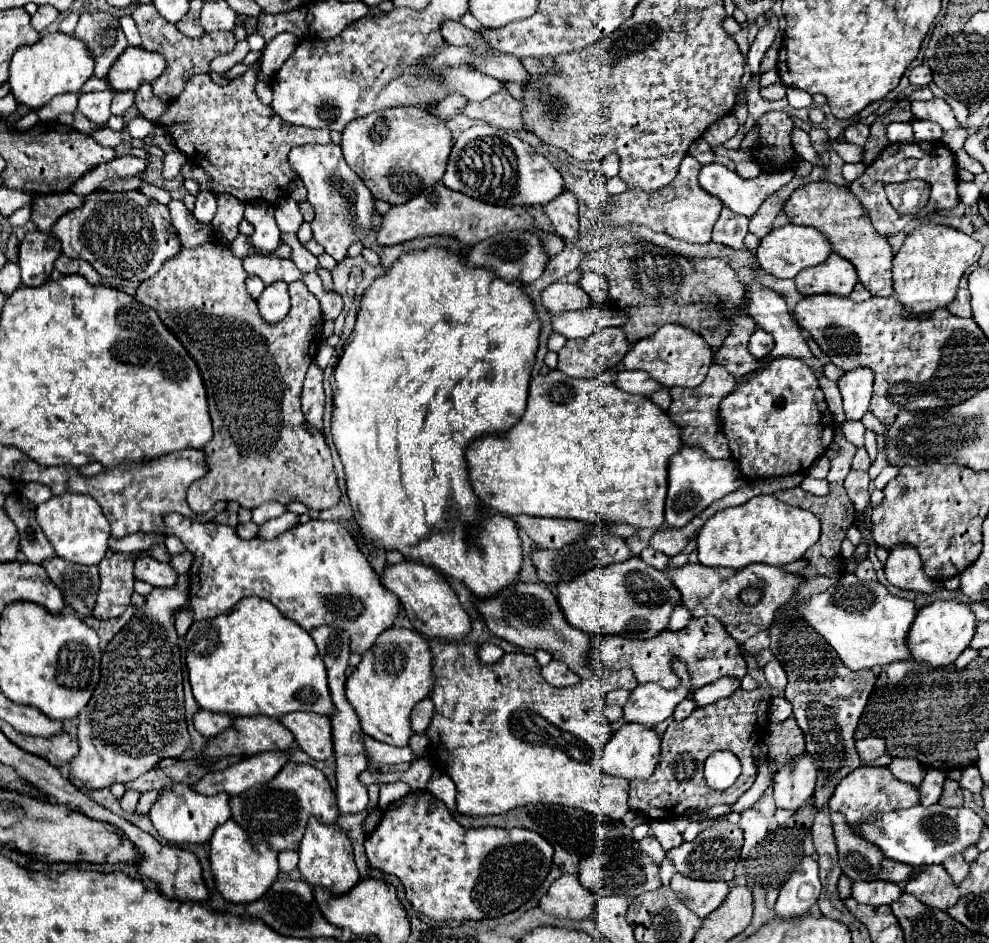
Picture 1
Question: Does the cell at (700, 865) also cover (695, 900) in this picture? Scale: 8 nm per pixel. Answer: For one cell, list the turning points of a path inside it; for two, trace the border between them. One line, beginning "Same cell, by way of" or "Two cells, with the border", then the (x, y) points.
Two cells, with the border (677, 873), (698, 880), (724, 881), (731, 884)

